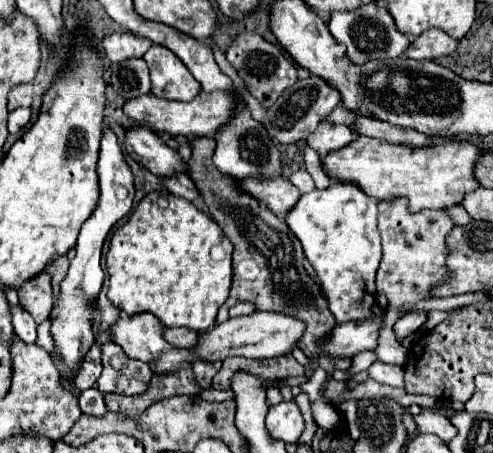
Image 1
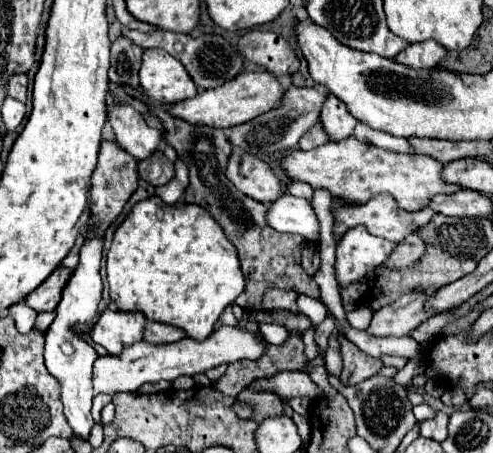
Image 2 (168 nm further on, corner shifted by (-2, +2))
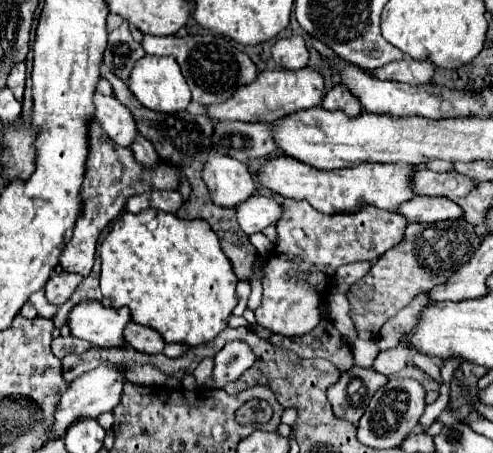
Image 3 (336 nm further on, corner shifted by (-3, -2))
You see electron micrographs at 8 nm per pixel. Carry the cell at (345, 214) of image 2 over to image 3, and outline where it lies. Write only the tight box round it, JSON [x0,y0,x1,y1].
[254,199,408,337]

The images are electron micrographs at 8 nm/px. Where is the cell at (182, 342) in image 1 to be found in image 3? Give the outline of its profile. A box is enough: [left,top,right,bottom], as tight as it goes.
[124,323,166,353]

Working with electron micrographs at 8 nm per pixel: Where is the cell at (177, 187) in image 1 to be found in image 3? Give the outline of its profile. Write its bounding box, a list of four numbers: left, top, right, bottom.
[130,135,160,169]

